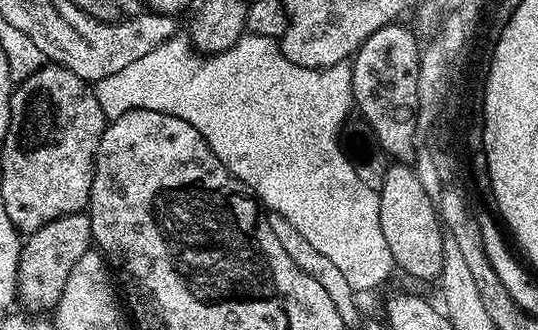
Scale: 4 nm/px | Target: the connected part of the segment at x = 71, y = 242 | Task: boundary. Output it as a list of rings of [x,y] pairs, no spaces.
[[[85,212],[64,215],[31,232],[21,244],[16,274],[17,302],[28,311],[41,310],[43,303],[53,304],[65,287],[70,269],[91,248],[91,238],[90,219]]]

